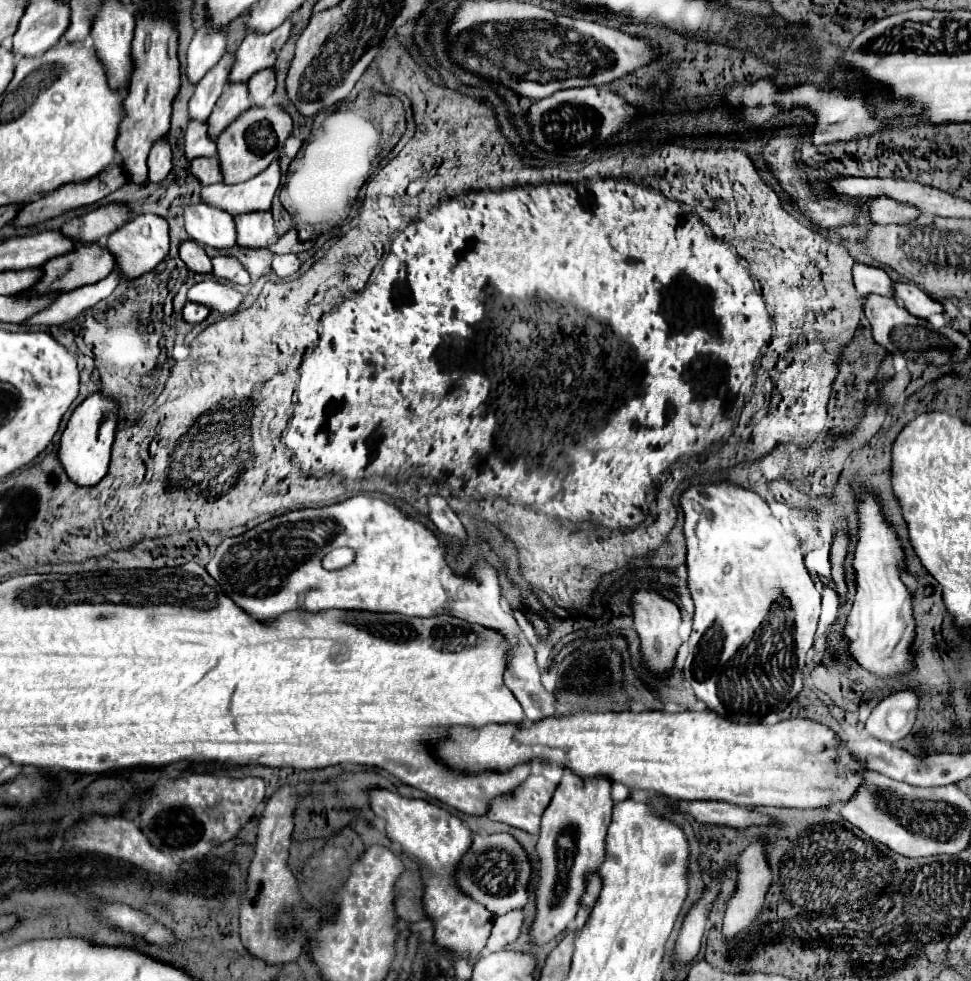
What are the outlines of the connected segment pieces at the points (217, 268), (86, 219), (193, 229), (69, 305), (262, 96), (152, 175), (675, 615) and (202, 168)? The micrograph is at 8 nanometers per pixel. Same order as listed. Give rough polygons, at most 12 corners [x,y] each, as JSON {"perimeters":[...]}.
{"perimeters":[[[231,256],[213,258],[213,276],[249,284],[247,270]],[[113,204],[63,224],[75,244],[95,244],[129,216]],[[199,202],[185,208],[185,230],[199,246],[235,246],[233,216]],[[117,270],[57,296],[23,326],[61,326],[117,288]],[[275,70],[257,72],[249,80],[255,106],[265,106],[275,90]],[[167,140],[149,154],[149,182],[159,184],[171,172]],[[655,590],[629,596],[647,668],[665,676],[683,642],[677,604]],[[197,158],[191,174],[201,186],[221,182],[217,158]]]}

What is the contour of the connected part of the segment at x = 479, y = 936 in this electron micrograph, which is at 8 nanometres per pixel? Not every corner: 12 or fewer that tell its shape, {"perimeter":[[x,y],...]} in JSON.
{"perimeter":[[371,788],[387,836],[417,856],[435,942],[485,948],[493,914],[455,888],[471,830],[447,810]]}

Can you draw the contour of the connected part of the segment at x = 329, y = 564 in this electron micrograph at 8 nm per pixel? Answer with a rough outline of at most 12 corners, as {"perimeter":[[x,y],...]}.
{"perimeter":[[337,548],[323,558],[327,570],[339,570],[355,560],[353,548]]}

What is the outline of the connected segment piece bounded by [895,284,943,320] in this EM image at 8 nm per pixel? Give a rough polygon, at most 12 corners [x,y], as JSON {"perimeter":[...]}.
{"perimeter":[[895,284],[905,308],[929,320],[943,314],[943,304],[927,296],[915,284]]}

